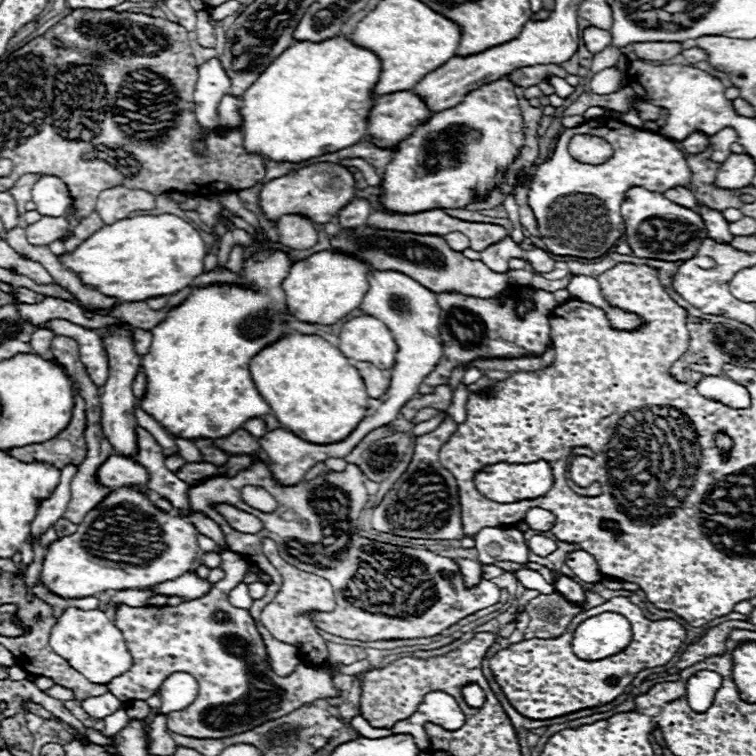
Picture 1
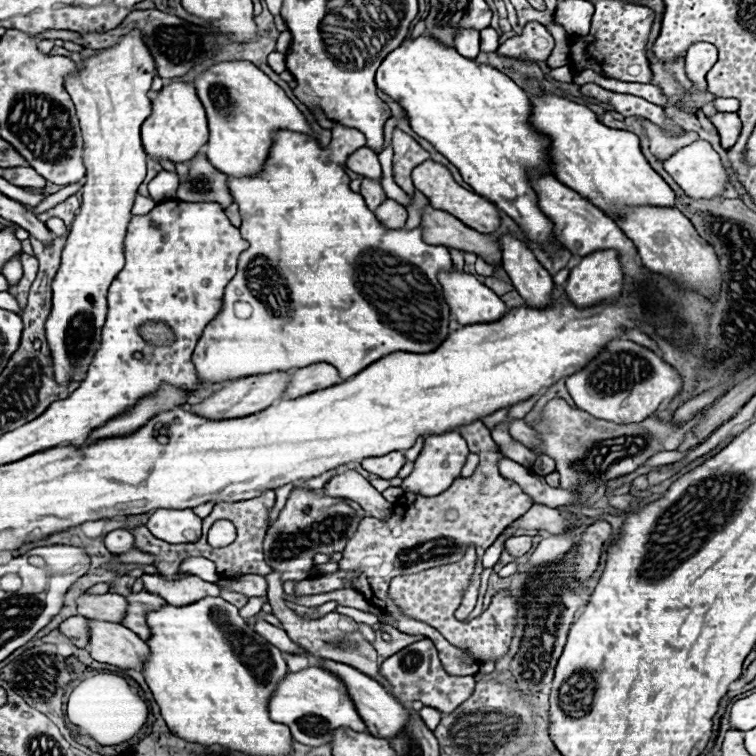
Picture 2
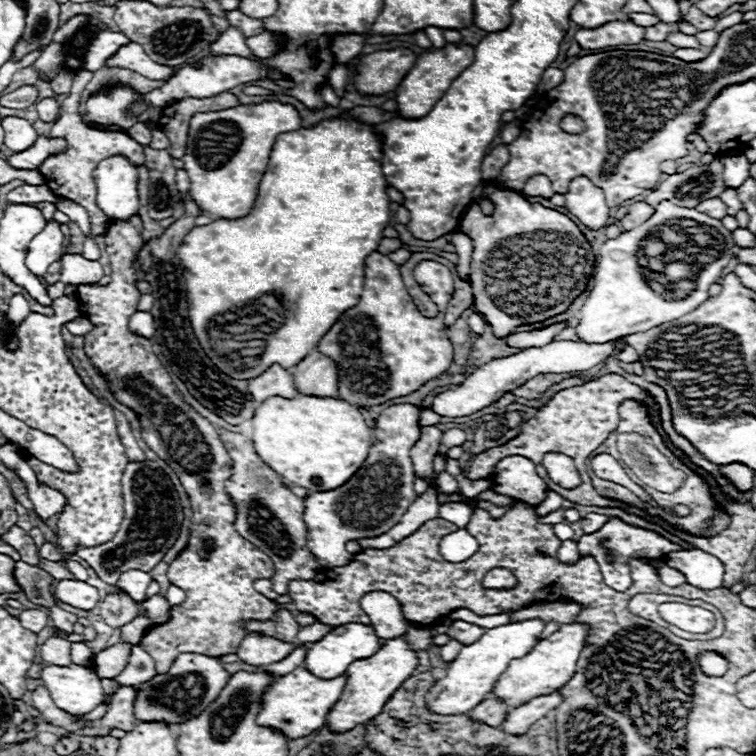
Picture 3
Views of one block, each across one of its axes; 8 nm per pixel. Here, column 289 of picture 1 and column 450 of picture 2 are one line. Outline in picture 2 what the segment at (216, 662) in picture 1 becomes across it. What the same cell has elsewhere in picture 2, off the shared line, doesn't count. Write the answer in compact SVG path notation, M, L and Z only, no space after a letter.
M428 638L418 640L406 648L402 648L394 656L386 658L380 666L380 672L390 682L390 692L400 702L420 700L424 706L436 708L442 714L450 714L450 710L456 710L462 702L466 702L466 698L470 698L470 694L474 692L474 686L476 686L474 676L450 676L442 668L440 660L438 660L438 652Z

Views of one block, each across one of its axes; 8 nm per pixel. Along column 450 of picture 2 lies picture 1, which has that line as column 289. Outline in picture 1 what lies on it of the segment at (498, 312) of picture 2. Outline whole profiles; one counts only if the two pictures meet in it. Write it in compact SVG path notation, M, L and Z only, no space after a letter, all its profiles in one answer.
M330 250L312 254L310 258L296 262L282 282L286 294L286 306L290 314L310 324L336 324L348 312L360 306L366 288L368 266L358 258L344 258L344 254L332 254Z

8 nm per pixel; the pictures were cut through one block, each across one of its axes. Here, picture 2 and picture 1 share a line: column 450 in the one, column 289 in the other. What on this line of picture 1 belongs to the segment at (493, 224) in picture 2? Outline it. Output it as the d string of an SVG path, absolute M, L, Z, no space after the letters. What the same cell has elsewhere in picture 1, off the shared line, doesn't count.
M322 162L322 164L312 164L306 168L300 168L298 172L292 172L288 176L266 182L260 190L258 206L260 206L262 214L272 222L278 222L286 214L300 214L314 224L326 224L352 198L354 198L352 174L344 166L338 166L332 162Z

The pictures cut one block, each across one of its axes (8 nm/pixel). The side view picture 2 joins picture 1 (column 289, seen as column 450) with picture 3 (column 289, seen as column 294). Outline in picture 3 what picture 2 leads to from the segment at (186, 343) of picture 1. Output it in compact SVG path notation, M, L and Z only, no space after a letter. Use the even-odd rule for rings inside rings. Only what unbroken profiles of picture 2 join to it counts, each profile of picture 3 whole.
M338 116L338 118L330 118L330 120L322 120L318 126L314 128L300 128L296 132L284 132L276 138L276 144L272 146L272 152L270 152L270 162L268 162L268 168L260 180L260 186L258 186L258 196L256 196L256 202L254 202L254 208L250 210L248 216L244 218L238 218L238 220L214 220L206 226L196 226L192 228L186 238L182 240L180 244L180 250L178 250L178 256L182 260L182 266L184 266L184 282L186 282L186 300L188 300L188 310L190 310L190 322L192 322L192 330L198 338L199 344L202 344L204 352L206 352L209 358L212 358L213 364L222 370L224 374L228 374L230 378L236 378L236 380L252 380L256 376L260 376L264 370L268 370L272 364L280 364L284 368L292 368L296 366L312 348L318 346L320 338L332 328L332 324L352 306L358 304L360 300L360 294L362 294L362 286L364 286L364 258L370 256L380 238L382 238L382 230L388 226L388 220L390 220L390 198L386 196L386 180L384 180L384 174L380 170L380 158L382 158L382 152L380 152L380 138L374 134L372 126L368 124L362 124L362 122L356 122L356 120L348 120L344 116ZM262 296L274 296L278 300L278 304L282 306L282 324L276 328L275 331L266 337L266 346L263 354L260 355L260 361L254 368L244 370L244 372L236 372L227 361L225 361L212 347L208 334L208 324L214 320L216 315L226 314L230 312L232 308L240 308L248 302L256 302L258 298Z

